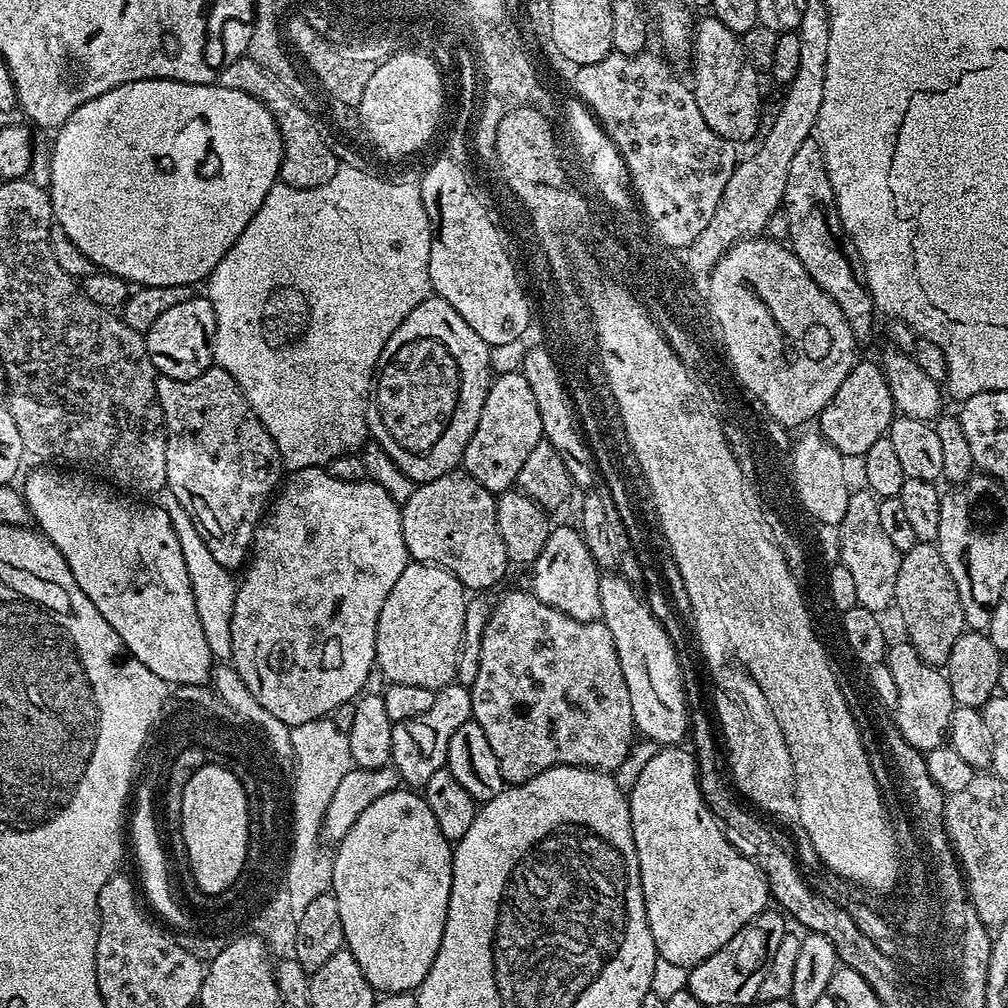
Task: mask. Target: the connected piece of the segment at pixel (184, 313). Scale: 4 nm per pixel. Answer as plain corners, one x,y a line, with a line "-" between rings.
193,294
186,302
170,306
158,322
150,326
144,337
148,353
157,373
172,380
193,380
206,369
213,367
212,339
216,337
216,315
207,295

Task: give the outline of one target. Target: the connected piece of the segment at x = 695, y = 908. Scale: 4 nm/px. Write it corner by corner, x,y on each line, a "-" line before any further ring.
664,746
656,751
654,758
646,762
638,782
634,782
634,790
628,796
628,809
634,830
634,846
638,850
646,918
654,938
656,955
663,963
665,960
676,968
691,970
726,946
726,942
730,942
742,926
764,912
770,904
770,893
764,873
729,839
706,806
700,793
695,755
685,748

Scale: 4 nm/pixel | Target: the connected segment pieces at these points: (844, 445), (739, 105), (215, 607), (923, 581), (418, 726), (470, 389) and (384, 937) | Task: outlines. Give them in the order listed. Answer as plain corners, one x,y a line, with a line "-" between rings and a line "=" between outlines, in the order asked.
861,359
856,362
845,381
838,387
837,393
818,417
818,431
824,441
845,458
862,458
874,446
874,442
885,439
894,419
892,395
883,367
879,363
=
718,19
699,21
694,28
691,64
690,87
706,126
733,142
750,139
760,128
760,84
756,69
746,58
741,37
=
165,488
157,493
156,503
166,510
174,532
178,535
179,545
186,561
186,570
190,576
191,589
194,590
195,609
198,610
199,622
202,623
203,633
207,645
215,659
229,659
232,654
230,646
230,620
233,617
234,598
236,597
236,582
231,571
215,561
214,556
207,549
201,538
200,531
193,524
193,520
185,512
172,491
=
917,543
914,550
903,553
898,566
897,586
894,587
894,608
900,611
900,620
908,631
907,643
918,650
918,658
927,664
947,665
950,652
966,630
958,586
942,562
942,554
935,543
=
450,683
437,691
434,706
418,718
410,718
392,725
392,762
401,781
408,786
422,786
448,762
450,738
462,722
472,719
473,693
461,684
=
435,294
429,296
418,306
414,306
414,310
410,310
410,314
406,314
402,326
398,326
398,330
394,330
394,334
390,334
376,363
374,387
368,398
368,430
371,439
380,444
382,450
386,450
386,454
390,454
390,458
394,458
394,462
398,462
402,474
406,474
416,484
425,484
434,478
442,478
463,461
466,446
478,426
478,418
482,418
482,406
486,402
488,385
494,376
494,372
491,372
492,364
488,361
488,352
490,352
490,345
482,338
478,338
478,334
474,334
474,330
470,330
470,326
466,326
466,318
462,318
462,314
458,314
458,310
454,310
454,306
450,306
450,302
440,299
=
397,790
382,794
378,802
362,810
362,818
350,826
335,849
332,861
331,895
342,918
344,943
358,958
366,982
380,994
416,992
442,946
442,934
448,921
452,889
452,854
454,848
438,830
430,806
416,790

